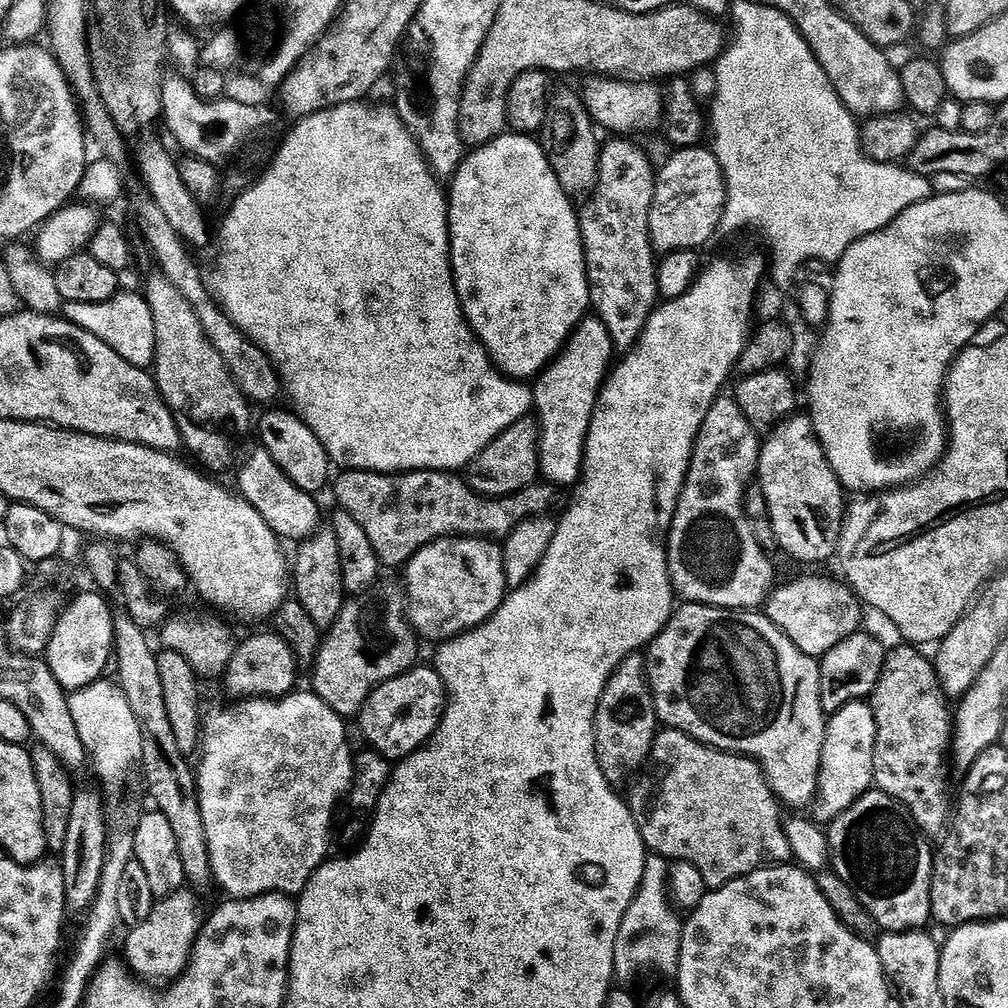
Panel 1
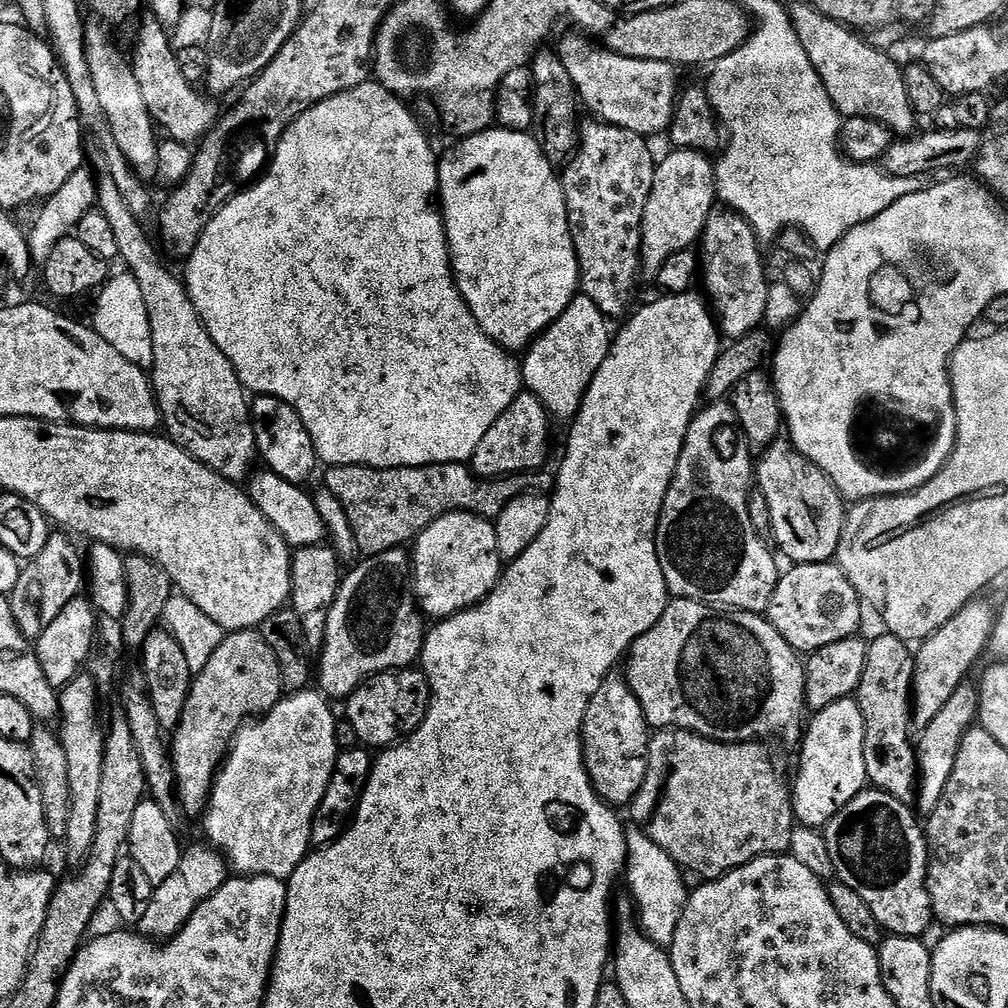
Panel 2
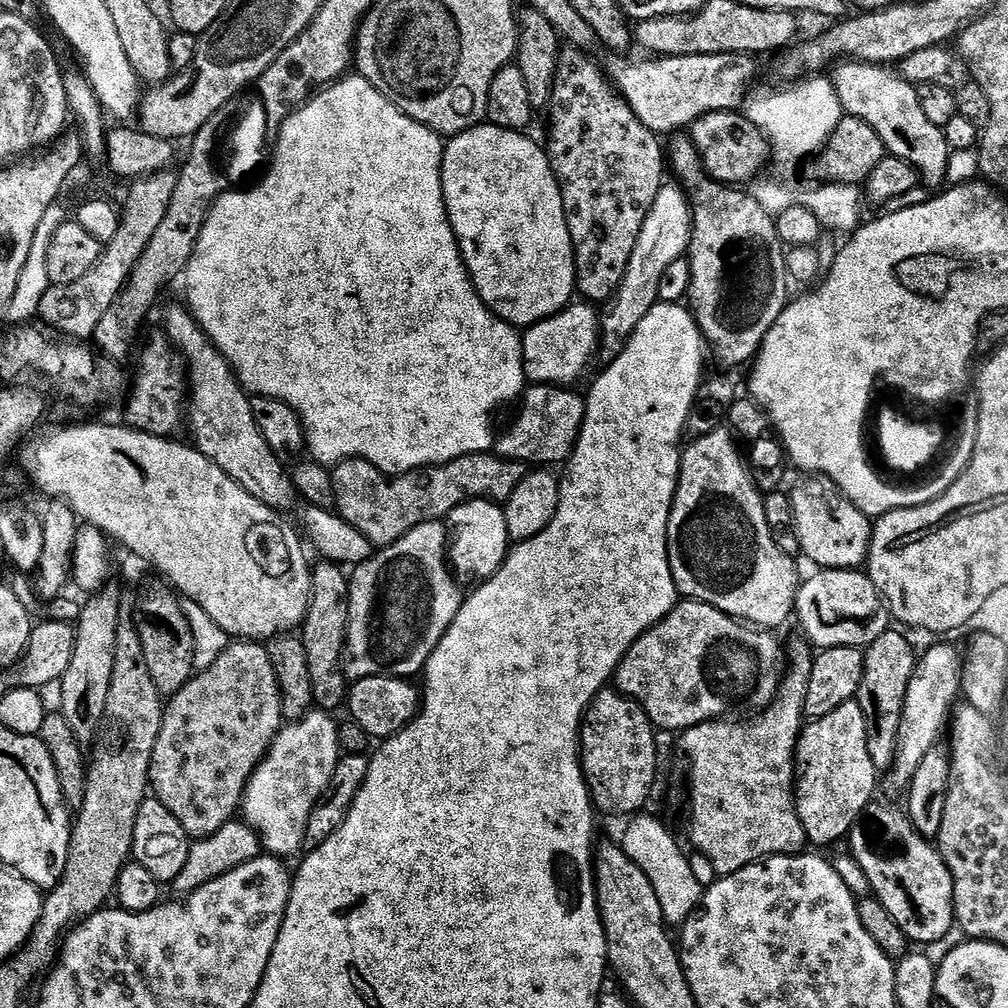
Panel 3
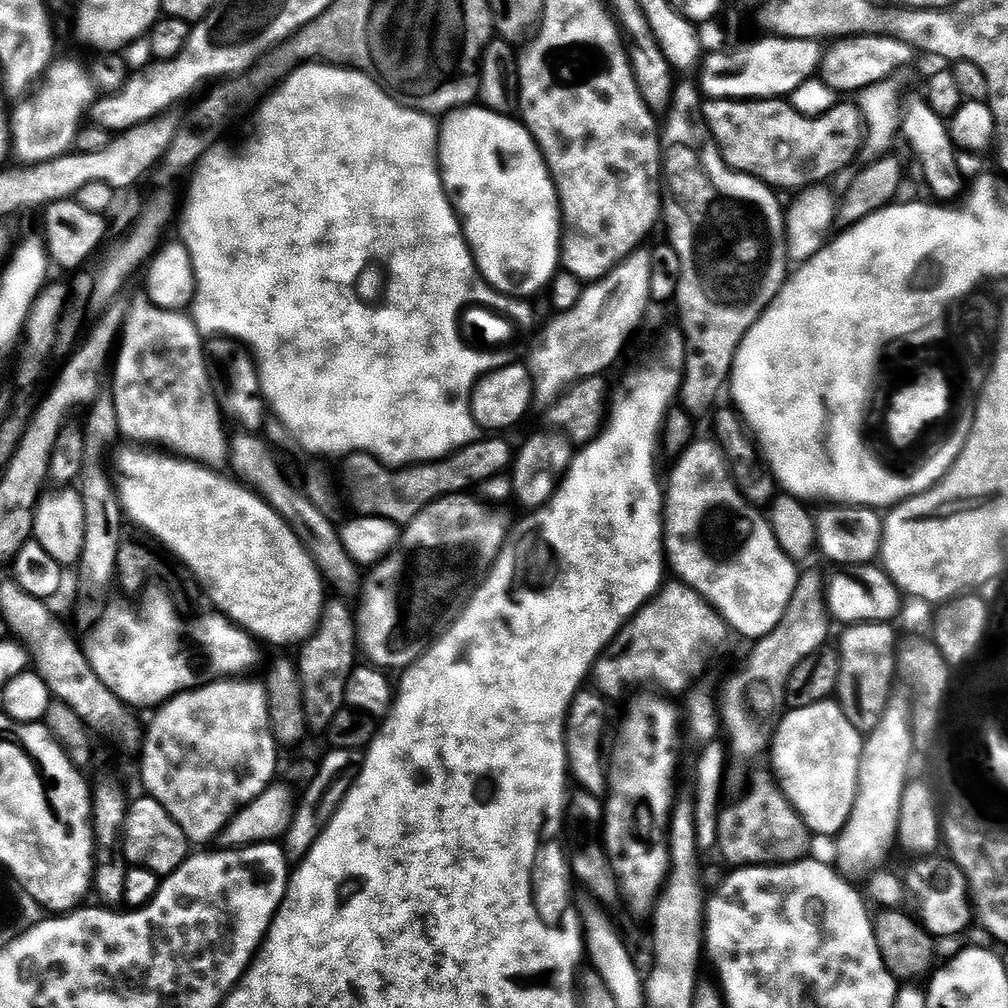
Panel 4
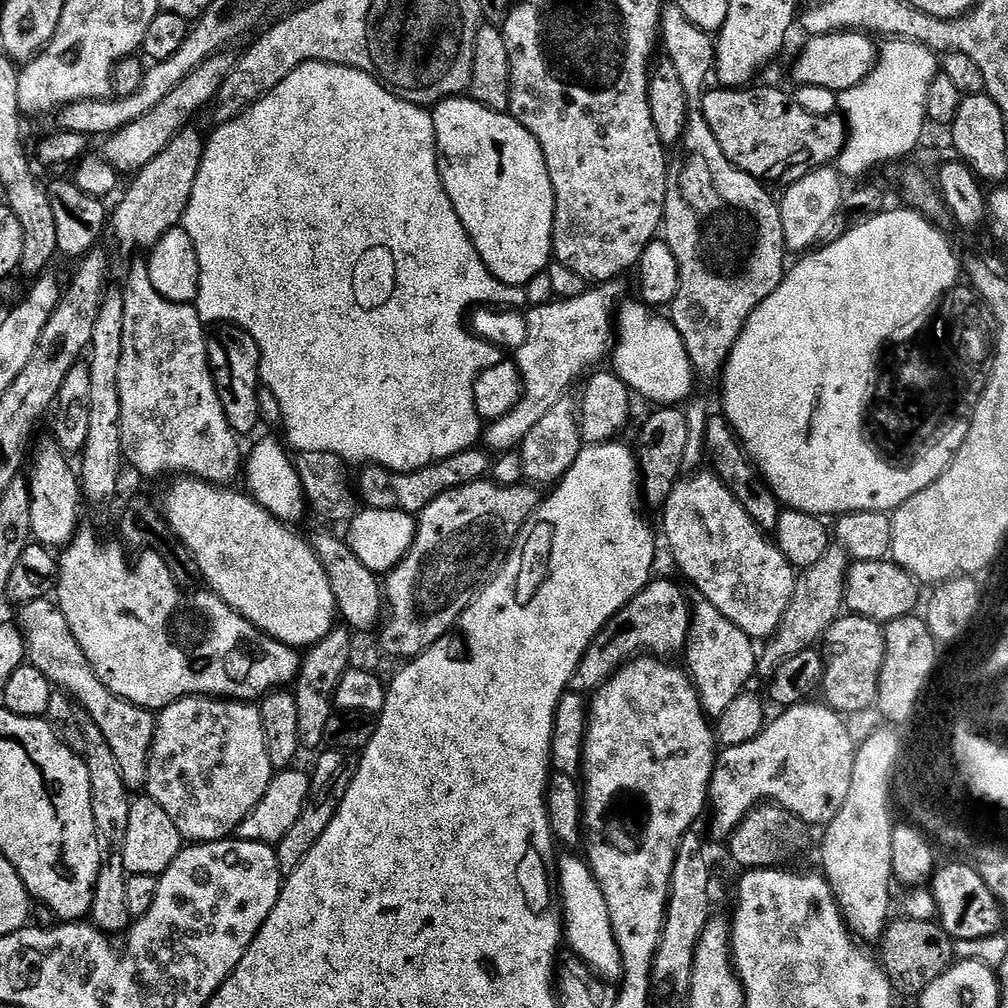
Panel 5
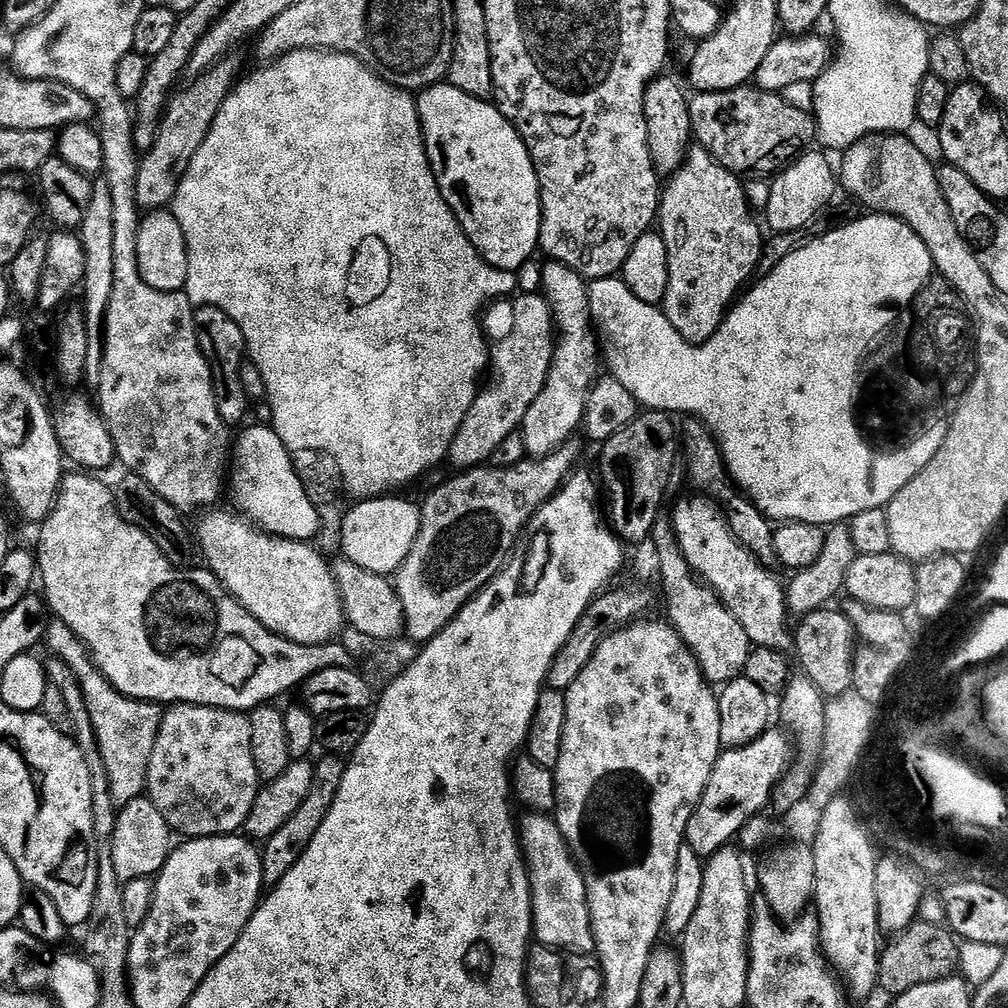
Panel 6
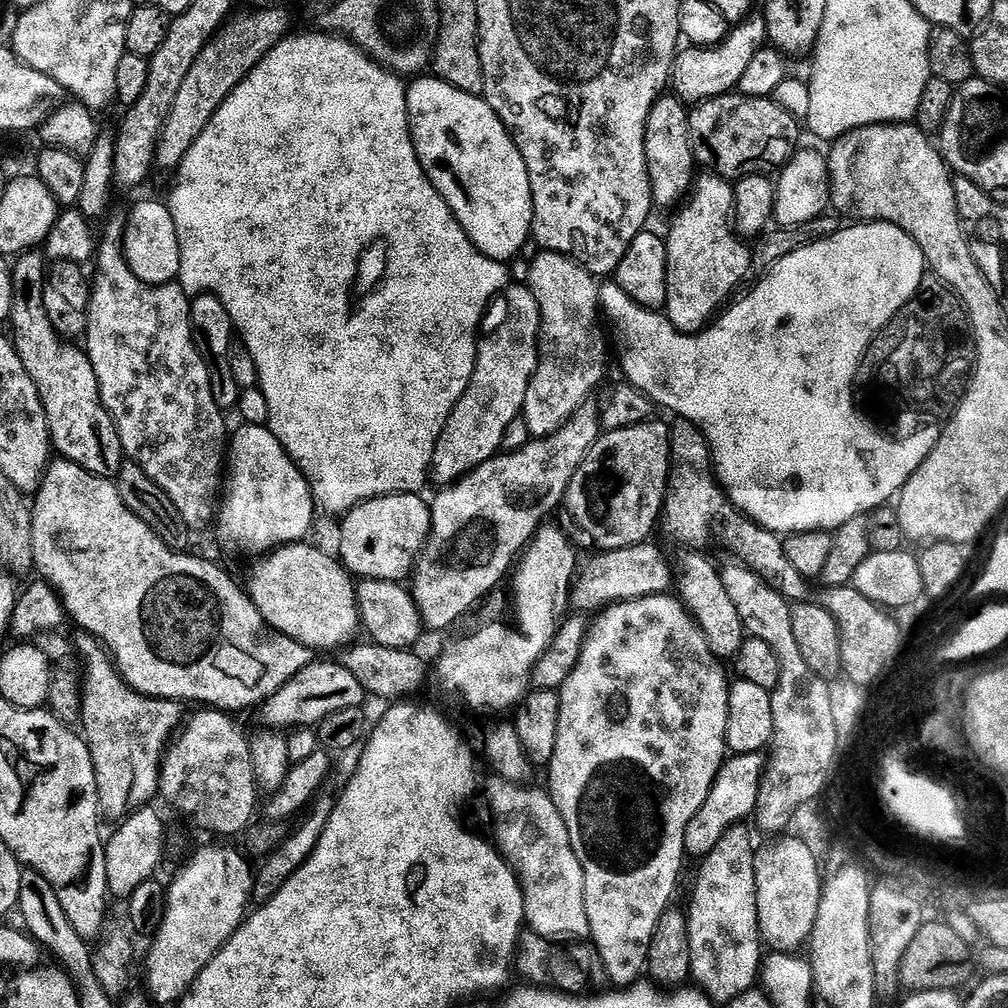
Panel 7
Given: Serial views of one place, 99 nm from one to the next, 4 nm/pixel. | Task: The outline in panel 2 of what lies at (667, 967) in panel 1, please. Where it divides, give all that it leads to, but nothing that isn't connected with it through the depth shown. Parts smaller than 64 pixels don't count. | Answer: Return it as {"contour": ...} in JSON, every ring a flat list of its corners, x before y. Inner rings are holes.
{"contour":[[637,826,625,831,627,838,627,862,624,878,628,880,629,895,638,911,638,923,655,944,663,948,671,947,674,931,677,930,685,910,690,892,684,881,680,866,670,858,666,850,662,850,653,839]]}

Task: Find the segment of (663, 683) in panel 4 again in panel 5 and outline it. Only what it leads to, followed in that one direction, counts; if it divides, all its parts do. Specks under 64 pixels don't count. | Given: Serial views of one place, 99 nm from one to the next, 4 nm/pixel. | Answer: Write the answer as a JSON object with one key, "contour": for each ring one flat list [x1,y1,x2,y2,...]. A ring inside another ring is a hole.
{"contour":[[653,579,596,635,578,662,578,670,574,670,571,691,595,693,621,666,641,654,672,658,675,652,683,653,688,640,689,623,690,602,684,598,683,590,672,580]]}

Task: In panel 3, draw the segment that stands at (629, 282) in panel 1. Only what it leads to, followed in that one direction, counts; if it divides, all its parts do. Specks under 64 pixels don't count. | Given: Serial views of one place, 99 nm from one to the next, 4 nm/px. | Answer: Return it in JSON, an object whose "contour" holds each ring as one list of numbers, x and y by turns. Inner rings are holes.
{"contour":[[568,46,568,49,565,47,556,62,556,77,552,83,552,97,548,100,546,109,546,115,548,115,548,144,546,143,546,151,548,153,548,161,552,164,552,172,556,175,556,180,560,184,566,222,568,223,570,238,572,239,572,249,576,255,576,292,585,301,597,302,596,300,601,300,602,302,615,291,621,277,624,276,624,267,628,265,630,254,638,240,638,234,642,230,642,222,658,194,662,181,665,179,666,152,662,144,656,141,659,140,657,133,651,132,646,126,642,126,642,122,638,120,634,110,630,110,627,102,620,97,619,92,606,79,605,71,601,68,601,65,599,68,584,52,587,51,581,50,576,46]]}

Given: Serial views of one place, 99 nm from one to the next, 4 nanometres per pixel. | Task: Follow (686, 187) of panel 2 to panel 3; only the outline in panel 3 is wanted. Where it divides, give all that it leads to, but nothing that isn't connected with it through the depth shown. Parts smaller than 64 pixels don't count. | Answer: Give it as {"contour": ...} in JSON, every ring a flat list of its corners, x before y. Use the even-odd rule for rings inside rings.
{"contour":[[671,182,661,183,658,194,642,222,642,230,638,234,638,240,630,254,628,265,624,267,624,276,621,277,614,295,607,301,608,309,602,312,603,331,609,332,612,336,627,338,632,335,633,330,646,318,646,314,652,307,658,303,659,280,663,272,670,266,672,260,679,260,688,251,688,241,692,237,692,205,689,201,687,191,679,183]]}

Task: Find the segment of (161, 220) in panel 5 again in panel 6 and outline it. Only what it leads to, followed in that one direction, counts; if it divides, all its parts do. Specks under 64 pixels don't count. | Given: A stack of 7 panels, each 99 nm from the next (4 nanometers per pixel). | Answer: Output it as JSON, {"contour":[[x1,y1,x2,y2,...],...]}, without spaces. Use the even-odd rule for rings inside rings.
{"contour":[[236,54,225,56,216,65,216,80,208,80,208,84,193,83,189,87,189,92,171,97,163,119,155,131,155,140,150,150,143,153,140,162,136,201,139,202,141,209,164,210,171,205,194,154,198,154,198,146,202,146,202,142,218,114,220,103,225,100,241,75,238,57,239,55]]}

